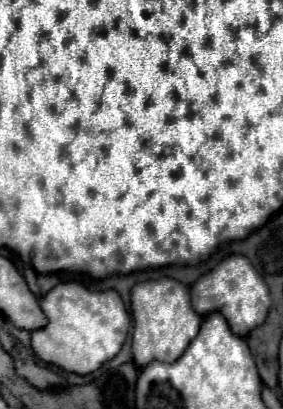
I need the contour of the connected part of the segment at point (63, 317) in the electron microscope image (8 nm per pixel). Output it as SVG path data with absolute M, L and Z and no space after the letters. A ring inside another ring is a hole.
M64 282L54 286L40 304L48 316L48 326L32 332L32 348L42 362L86 376L120 352L130 328L130 316L116 290L90 292L78 282Z

